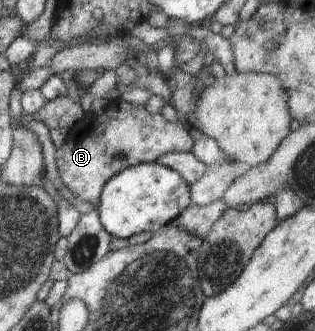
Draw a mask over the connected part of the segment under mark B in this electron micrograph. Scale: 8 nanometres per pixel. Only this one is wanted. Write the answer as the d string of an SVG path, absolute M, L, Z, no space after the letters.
M127 101L110 103L116 105L101 115L86 115L68 132L66 143L56 151L58 177L74 194L74 199L88 201L98 208L103 188L114 175L124 169L147 163L166 153L190 152L194 147L192 128L184 119L168 121L162 117L162 111L151 114L144 107L128 105Z

